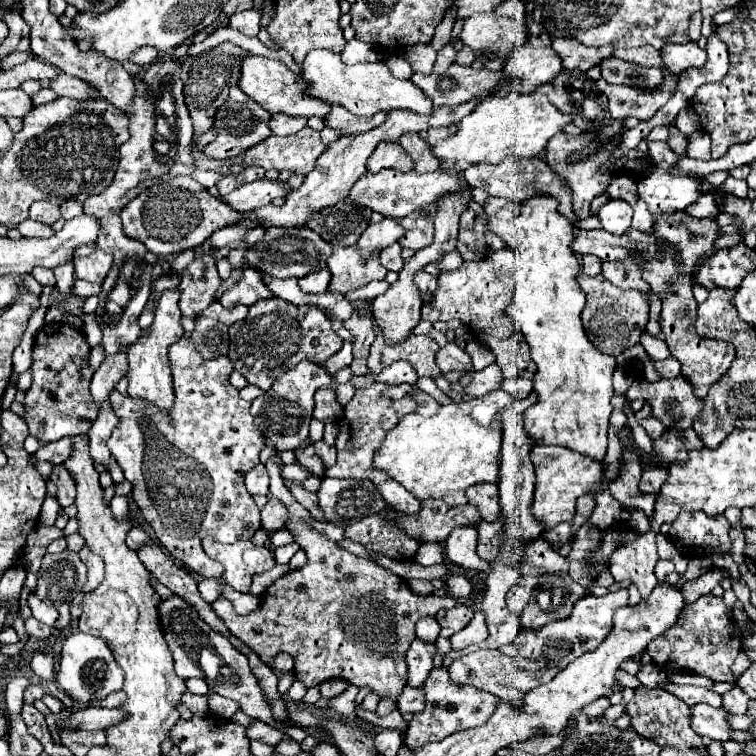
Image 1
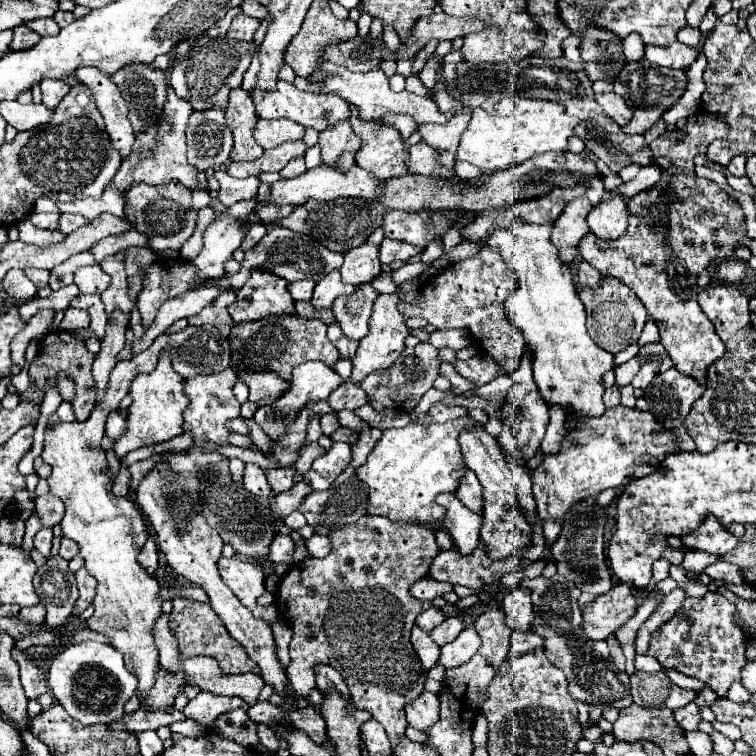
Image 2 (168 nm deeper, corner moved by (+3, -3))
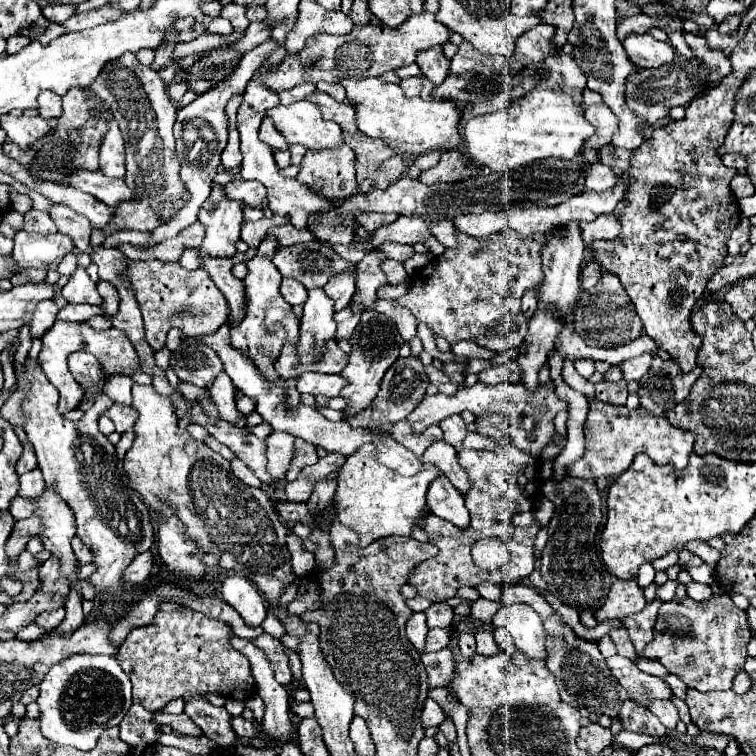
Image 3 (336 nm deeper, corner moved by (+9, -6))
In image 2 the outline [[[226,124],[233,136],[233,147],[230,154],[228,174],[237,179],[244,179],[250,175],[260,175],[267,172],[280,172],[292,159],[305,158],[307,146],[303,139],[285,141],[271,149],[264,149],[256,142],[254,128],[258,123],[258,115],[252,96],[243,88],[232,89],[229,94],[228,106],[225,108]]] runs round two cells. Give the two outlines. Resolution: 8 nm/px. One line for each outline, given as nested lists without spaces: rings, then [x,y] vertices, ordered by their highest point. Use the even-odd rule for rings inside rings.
[[[243,88],[230,91],[225,118],[233,136],[231,162],[250,162],[259,159],[265,149],[254,137],[254,128],[259,118],[248,91]]]
[[[303,139],[285,141],[274,148],[266,149],[262,156],[250,162],[230,162],[228,174],[237,179],[267,172],[280,172],[292,159],[305,158],[307,146]]]

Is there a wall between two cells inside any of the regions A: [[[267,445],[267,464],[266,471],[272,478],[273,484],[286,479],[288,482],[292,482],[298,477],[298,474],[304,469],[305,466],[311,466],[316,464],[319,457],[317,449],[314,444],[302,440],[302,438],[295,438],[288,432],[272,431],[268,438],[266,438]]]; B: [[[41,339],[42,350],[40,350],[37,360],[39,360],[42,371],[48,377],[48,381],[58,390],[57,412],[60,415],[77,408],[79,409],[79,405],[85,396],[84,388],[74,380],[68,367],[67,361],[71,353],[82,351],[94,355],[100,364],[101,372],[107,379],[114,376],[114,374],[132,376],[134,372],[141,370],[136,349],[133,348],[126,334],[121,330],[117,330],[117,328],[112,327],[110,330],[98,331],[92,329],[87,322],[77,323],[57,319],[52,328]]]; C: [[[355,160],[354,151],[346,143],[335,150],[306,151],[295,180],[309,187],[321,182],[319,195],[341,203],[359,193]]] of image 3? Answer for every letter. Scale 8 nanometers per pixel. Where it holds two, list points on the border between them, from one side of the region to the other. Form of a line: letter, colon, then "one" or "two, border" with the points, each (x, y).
A: two, border (295, 438), (293, 441), (292, 457), (285, 475), (286, 478)
B: one
C: one

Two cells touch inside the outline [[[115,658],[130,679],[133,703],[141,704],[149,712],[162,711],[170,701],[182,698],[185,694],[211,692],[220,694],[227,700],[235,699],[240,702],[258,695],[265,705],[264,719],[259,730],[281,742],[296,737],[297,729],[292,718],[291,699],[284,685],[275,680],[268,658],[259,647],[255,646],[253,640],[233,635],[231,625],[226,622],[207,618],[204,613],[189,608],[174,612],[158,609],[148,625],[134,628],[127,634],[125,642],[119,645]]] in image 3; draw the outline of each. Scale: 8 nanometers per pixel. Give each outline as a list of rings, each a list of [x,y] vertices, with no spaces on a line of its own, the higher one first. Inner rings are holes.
[[[182,608],[174,612],[158,609],[154,619],[148,625],[132,629],[127,634],[125,642],[119,645],[115,658],[131,683],[133,703],[141,704],[156,713],[175,698],[182,698],[185,694],[209,693],[220,694],[227,700],[235,699],[245,702],[257,695],[256,681],[252,675],[248,658],[234,649],[230,641],[231,625],[217,619],[207,618],[204,613],[193,609]]]
[[[232,634],[230,641],[237,652],[241,652],[248,658],[249,664],[251,664],[252,675],[256,681],[257,695],[264,701],[265,714],[263,722],[259,726],[259,730],[271,738],[274,738],[276,741],[285,742],[295,738],[297,729],[294,718],[292,718],[291,699],[284,685],[279,684],[279,682],[275,680],[272,665],[269,663],[264,652],[260,650],[259,647],[255,646],[253,640],[247,640]]]

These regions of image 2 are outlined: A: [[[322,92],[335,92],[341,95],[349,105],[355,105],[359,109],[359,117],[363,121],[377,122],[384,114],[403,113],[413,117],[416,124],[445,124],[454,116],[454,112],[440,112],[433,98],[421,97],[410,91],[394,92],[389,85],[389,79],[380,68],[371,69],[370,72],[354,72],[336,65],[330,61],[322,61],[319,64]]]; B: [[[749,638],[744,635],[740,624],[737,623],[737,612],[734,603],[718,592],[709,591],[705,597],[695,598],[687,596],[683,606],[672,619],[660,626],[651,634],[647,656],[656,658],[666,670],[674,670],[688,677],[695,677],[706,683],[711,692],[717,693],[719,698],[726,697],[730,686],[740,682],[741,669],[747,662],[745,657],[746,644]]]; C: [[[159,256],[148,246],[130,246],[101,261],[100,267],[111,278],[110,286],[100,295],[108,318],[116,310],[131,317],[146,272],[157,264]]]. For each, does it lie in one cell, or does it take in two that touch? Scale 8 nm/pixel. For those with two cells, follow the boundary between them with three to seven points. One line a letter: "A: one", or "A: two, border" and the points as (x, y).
A: one
B: one
C: one

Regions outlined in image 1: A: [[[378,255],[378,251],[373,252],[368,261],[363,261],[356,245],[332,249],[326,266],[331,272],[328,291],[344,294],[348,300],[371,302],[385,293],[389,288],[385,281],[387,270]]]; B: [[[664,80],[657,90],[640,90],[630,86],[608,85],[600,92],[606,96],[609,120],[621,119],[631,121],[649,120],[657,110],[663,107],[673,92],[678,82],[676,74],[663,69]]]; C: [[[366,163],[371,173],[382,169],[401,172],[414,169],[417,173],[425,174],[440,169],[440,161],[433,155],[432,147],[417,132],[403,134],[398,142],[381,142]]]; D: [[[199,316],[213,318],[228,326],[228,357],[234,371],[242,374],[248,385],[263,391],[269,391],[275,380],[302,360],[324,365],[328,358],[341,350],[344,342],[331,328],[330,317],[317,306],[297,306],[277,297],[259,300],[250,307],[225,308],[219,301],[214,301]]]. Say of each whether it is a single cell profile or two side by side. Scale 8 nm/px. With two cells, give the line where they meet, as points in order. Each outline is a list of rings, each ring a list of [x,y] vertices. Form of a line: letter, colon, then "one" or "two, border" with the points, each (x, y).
A: two, border (384, 280), (369, 281), (345, 295)
B: one
C: two, border (397, 143), (408, 155), (414, 168)
D: two, border (249, 307), (246, 315), (241, 320), (235, 321), (228, 327)

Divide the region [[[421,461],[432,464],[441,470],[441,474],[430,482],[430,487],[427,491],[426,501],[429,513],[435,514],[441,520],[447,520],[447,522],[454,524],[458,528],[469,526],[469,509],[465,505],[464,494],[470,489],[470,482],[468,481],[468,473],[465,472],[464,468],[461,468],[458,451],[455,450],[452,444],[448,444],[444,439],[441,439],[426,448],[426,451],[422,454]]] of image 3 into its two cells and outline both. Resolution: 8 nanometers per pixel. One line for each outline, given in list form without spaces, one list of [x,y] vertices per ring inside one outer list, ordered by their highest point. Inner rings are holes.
[[[444,439],[428,446],[424,454],[422,454],[421,461],[440,469],[441,473],[448,477],[460,494],[464,495],[470,489],[468,473],[465,472],[464,468],[461,468],[458,451],[455,450],[452,444],[445,442]]]
[[[444,473],[430,482],[426,501],[429,513],[435,514],[441,520],[447,520],[458,528],[469,526],[469,509],[465,505],[464,495],[456,491]]]

